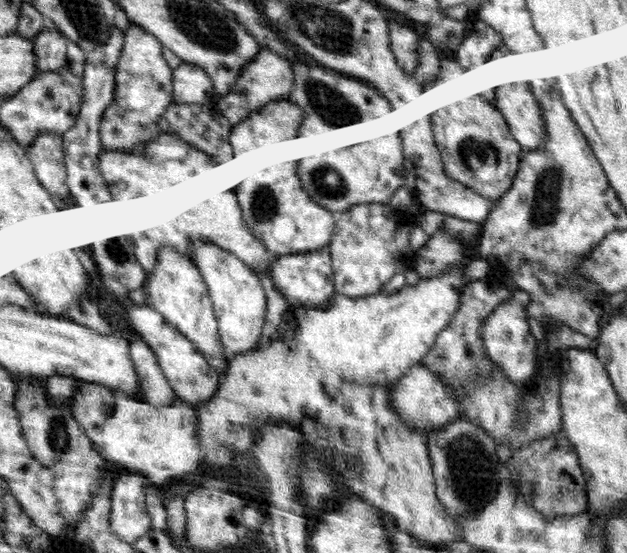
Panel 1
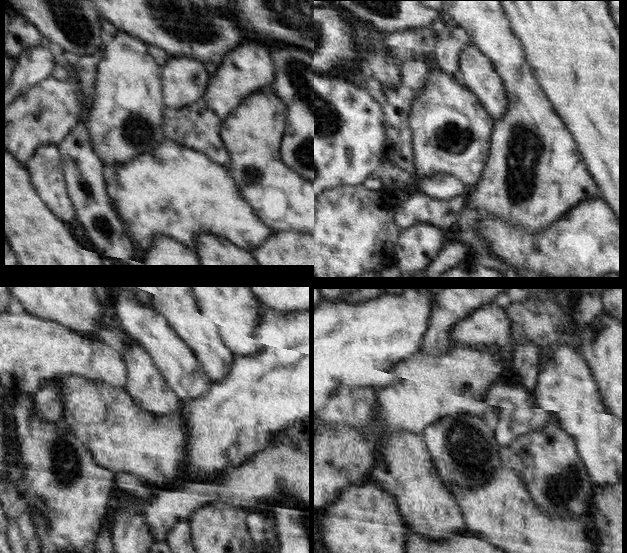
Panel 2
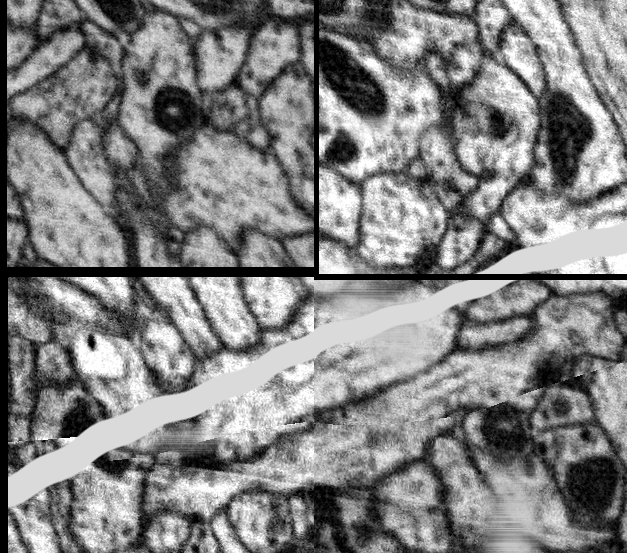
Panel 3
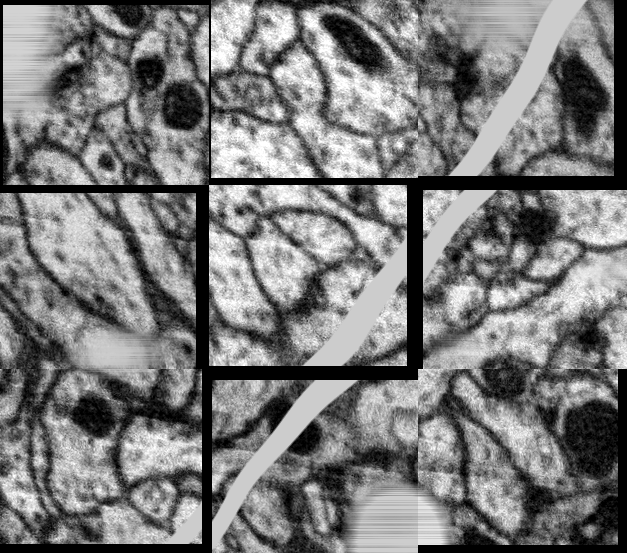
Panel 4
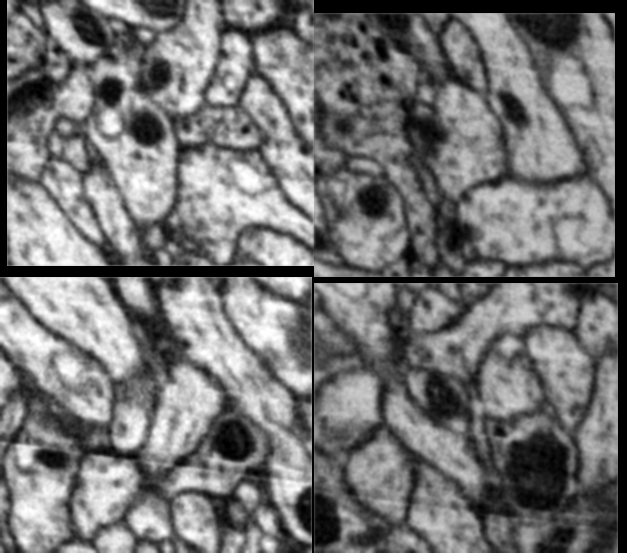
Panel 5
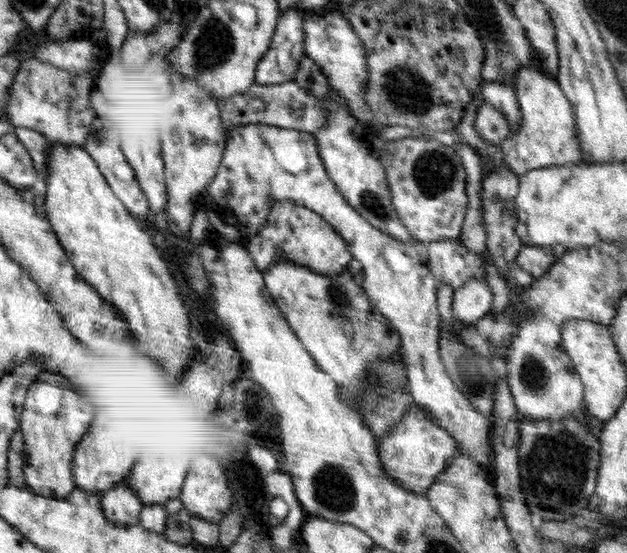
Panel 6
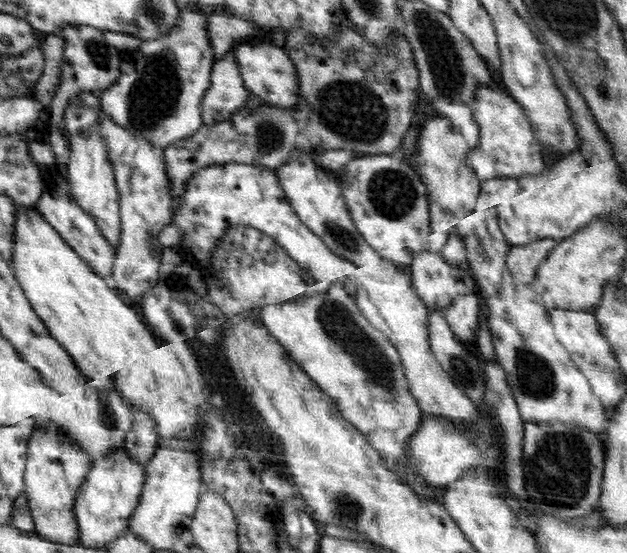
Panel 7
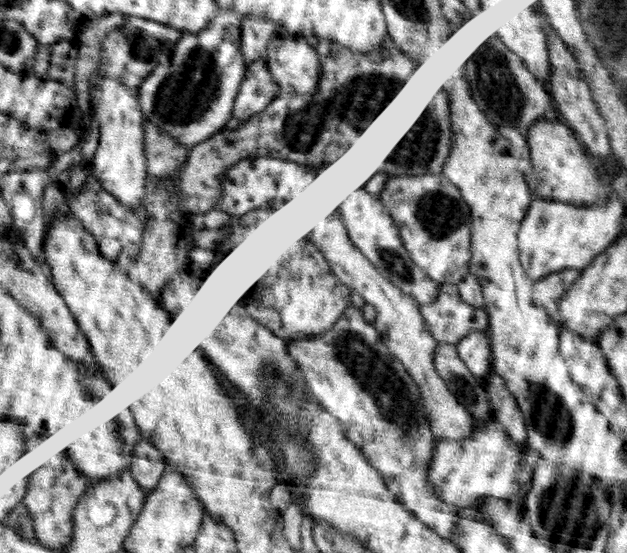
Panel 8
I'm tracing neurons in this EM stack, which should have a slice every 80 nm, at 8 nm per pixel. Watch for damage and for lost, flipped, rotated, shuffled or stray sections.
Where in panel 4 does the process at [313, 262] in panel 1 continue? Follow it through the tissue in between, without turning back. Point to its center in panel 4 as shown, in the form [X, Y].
[329, 241]

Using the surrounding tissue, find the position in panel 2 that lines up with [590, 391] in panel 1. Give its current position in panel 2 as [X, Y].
[576, 382]

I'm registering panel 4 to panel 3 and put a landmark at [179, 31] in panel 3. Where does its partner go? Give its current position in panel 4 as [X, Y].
[183, 23]

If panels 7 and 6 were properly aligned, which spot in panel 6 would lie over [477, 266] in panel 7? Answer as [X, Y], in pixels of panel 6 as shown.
[489, 263]

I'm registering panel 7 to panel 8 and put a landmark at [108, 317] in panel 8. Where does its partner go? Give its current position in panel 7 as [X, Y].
[85, 330]

